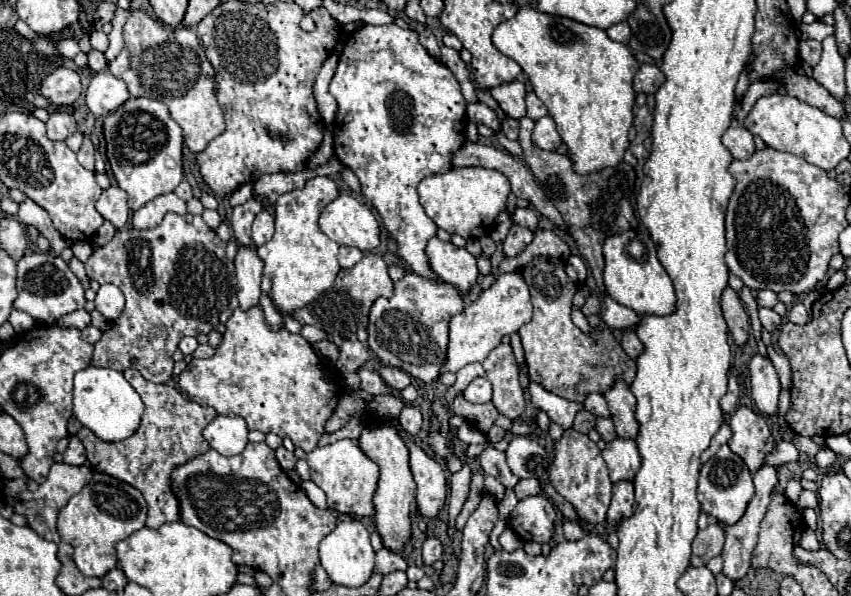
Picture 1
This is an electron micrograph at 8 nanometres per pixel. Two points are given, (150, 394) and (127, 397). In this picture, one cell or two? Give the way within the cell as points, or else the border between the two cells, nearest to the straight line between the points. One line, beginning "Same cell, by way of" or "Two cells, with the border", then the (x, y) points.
Two cells, with the border (84, 427), (91, 430), (103, 442), (126, 440), (139, 429), (144, 412), (144, 402), (135, 388), (127, 382), (123, 373)

